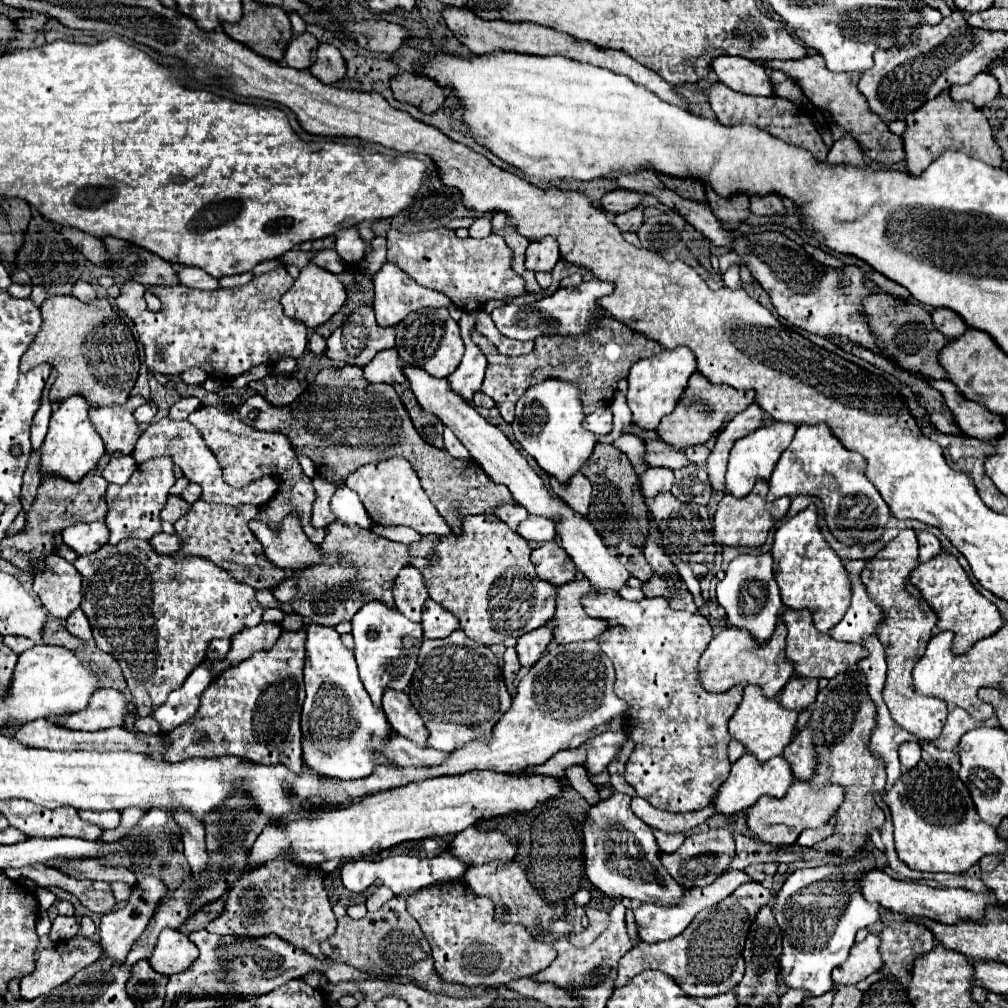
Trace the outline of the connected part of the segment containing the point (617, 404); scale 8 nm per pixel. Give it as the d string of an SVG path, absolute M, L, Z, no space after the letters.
M615 393L610 409L613 414L613 430L607 436L597 436L596 442L611 444L622 435L621 431L624 427L633 425L632 413L623 394Z

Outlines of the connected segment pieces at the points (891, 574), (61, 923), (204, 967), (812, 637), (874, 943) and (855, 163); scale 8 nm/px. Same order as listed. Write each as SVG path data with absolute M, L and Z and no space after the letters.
M904 529L884 549L880 549L874 559L866 561L866 569L862 571L862 583L870 591L870 597L876 603L880 603L886 611L886 619L880 625L880 631L876 631L876 635L886 649L888 679L884 687L884 701L892 713L892 719L900 727L916 735L920 741L934 741L940 737L940 731L946 723L948 709L942 699L920 695L914 689L912 668L924 655L926 645L932 637L932 629L938 625L938 619L934 619L936 613L932 611L932 607L926 607L920 591L910 585L910 571L918 563L920 561L918 561L916 533L912 529Z
M56 917L54 923L52 923L52 929L50 929L48 937L54 943L60 943L60 941L72 939L76 933L78 933L78 921L74 917Z
M206 929L194 931L188 937L198 947L200 955L186 971L168 977L164 1007L172 1007L172 1003L184 1005L186 1001L194 1001L194 999L222 999L226 1003L236 1003L242 999L270 993L276 987L284 985L288 979L302 977L312 971L322 971L330 983L370 977L348 965L340 965L340 963L330 965L326 959L322 961L314 959L306 951L300 951L276 937L252 939L252 937L214 935L214 933L208 933Z
M786 609L782 613L782 621L786 621L786 627L788 627L786 655L790 661L796 663L794 669L802 677L816 677L816 679L828 677L828 679L832 679L834 675L850 669L852 665L856 665L856 661L860 661L868 655L868 651L864 651L864 647L858 643L836 641L828 633L816 631L814 621L812 621L812 611L808 611L808 609L798 609L798 611Z
M868 935L862 943L854 943L850 957L832 971L832 979L836 987L842 985L856 985L858 981L866 979L872 973L878 973L884 967L880 957L880 937Z
M844 135L842 139L834 141L828 159L828 165L852 165L852 167L866 167L866 157L860 145L852 135Z

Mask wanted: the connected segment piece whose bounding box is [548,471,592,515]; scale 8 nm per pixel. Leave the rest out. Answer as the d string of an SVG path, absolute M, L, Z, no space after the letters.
M578 471L576 475L572 475L572 479L568 483L560 483L556 477L548 475L548 483L552 487L552 491L564 499L576 513L586 515L588 513L588 505L590 505L590 497L592 497L592 487L588 483L588 479Z

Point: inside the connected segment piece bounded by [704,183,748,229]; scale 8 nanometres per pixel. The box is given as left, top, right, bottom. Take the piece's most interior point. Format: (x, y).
(730, 210)

